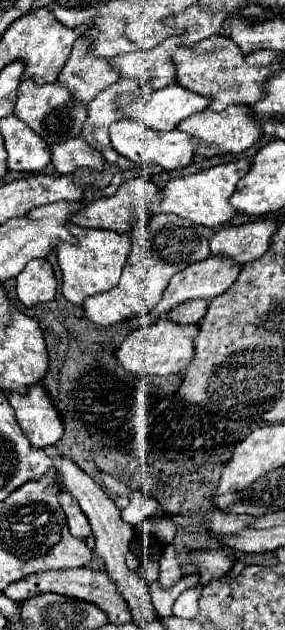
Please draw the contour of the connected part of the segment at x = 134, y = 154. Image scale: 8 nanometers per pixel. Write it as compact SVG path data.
M119 120L109 126L109 136L111 136L111 146L125 158L133 160L135 164L147 164L155 162L163 166L165 170L175 170L189 166L193 156L195 156L195 140L189 134L181 134L179 130L169 130L169 132L155 132L147 126L139 126L139 122L127 122Z

